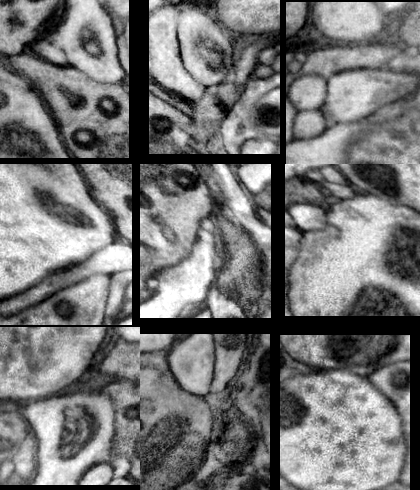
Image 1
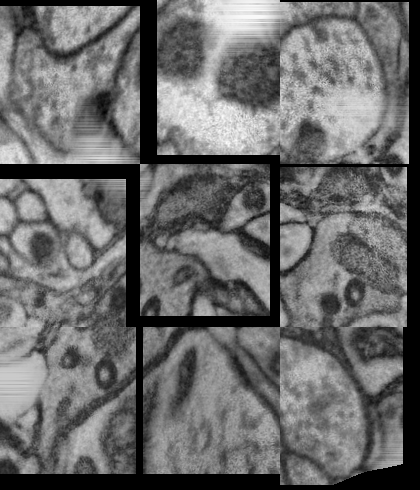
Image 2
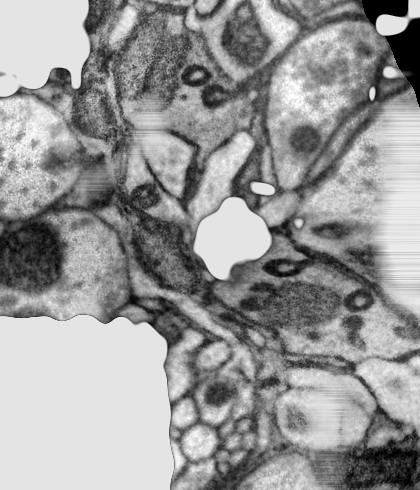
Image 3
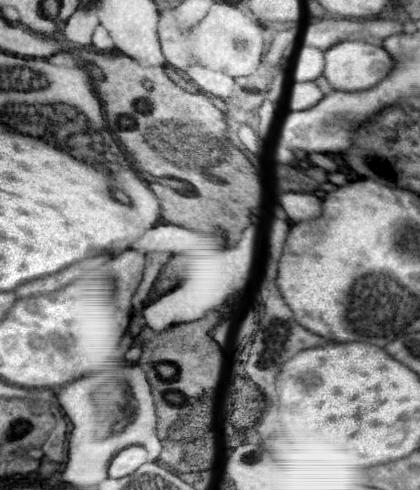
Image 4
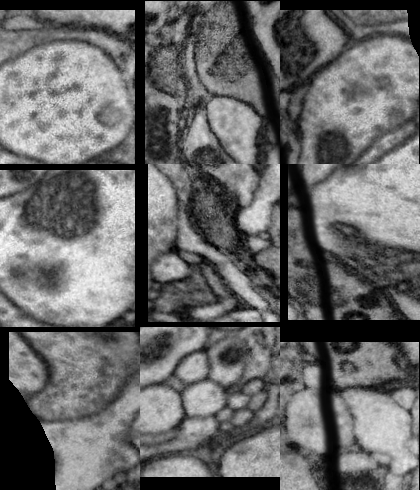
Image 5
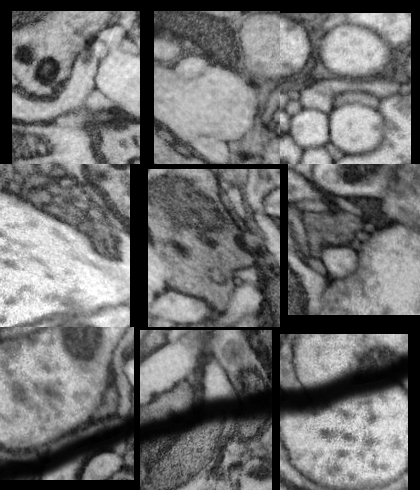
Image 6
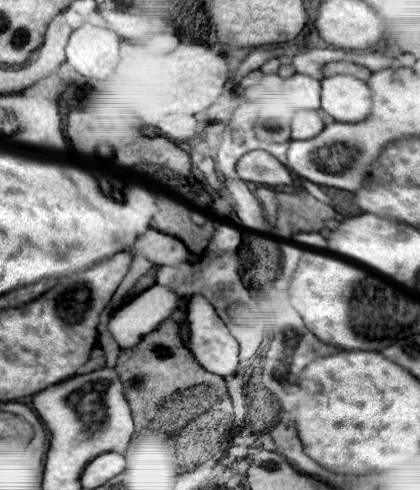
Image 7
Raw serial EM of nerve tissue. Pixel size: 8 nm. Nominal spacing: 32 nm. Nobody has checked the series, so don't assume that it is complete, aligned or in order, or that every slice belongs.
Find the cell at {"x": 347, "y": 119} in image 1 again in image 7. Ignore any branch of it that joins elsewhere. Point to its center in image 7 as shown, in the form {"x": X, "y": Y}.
{"x": 346, "y": 99}

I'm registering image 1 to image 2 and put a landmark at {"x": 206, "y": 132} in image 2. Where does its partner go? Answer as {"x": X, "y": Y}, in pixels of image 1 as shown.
{"x": 328, "y": 263}

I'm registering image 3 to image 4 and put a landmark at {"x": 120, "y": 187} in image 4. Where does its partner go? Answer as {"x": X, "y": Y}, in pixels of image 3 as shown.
{"x": 333, "y": 241}

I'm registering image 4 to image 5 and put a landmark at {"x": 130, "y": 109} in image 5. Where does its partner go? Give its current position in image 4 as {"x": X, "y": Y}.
{"x": 283, "y": 381}

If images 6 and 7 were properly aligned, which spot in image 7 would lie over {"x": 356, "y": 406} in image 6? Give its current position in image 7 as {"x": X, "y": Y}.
{"x": 369, "y": 396}

